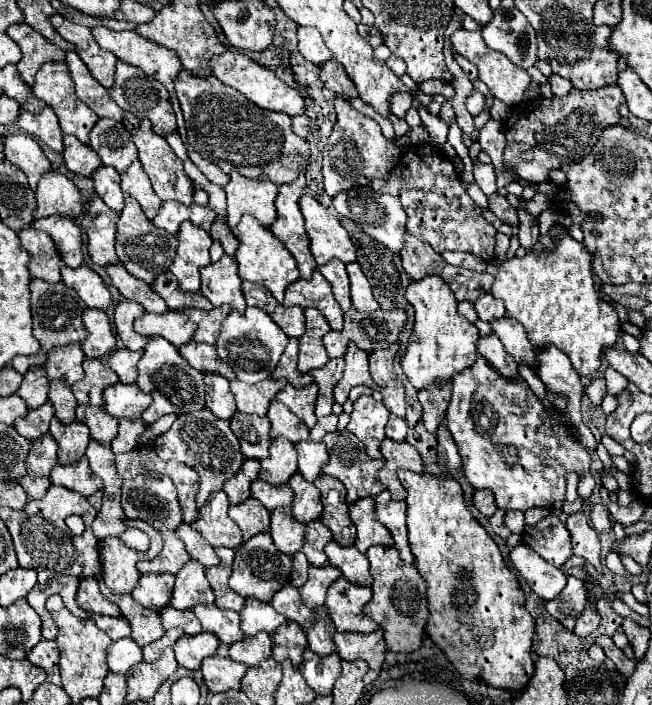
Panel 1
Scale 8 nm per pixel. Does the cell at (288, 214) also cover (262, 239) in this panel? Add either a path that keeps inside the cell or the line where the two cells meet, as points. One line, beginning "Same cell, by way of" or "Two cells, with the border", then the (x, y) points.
Two cells, with the border (270, 229), (295, 257), (300, 277)

